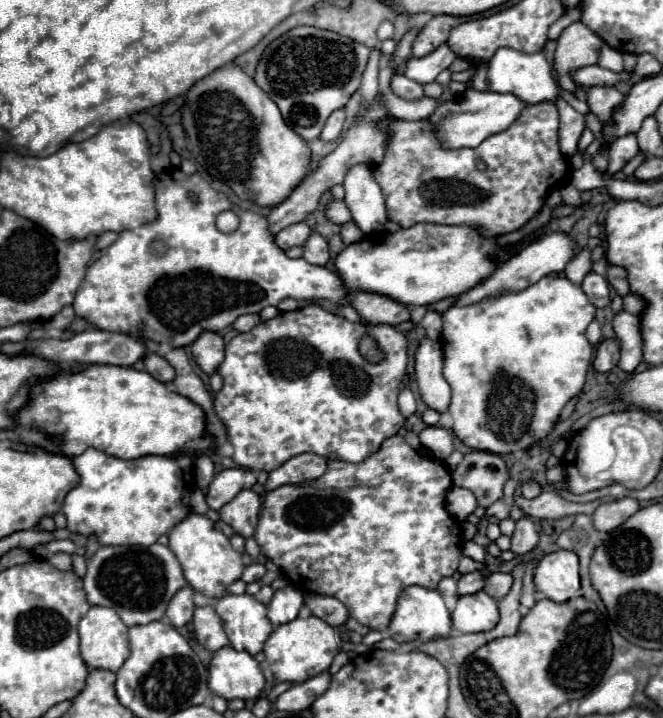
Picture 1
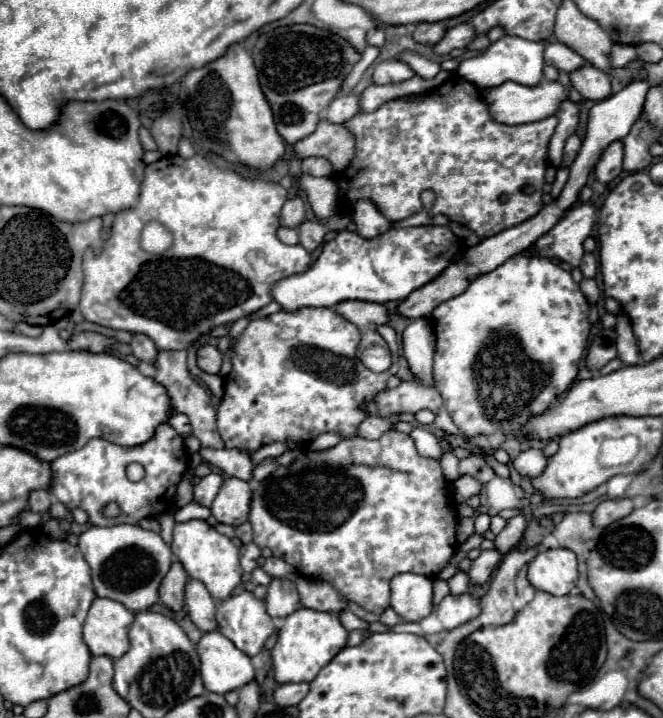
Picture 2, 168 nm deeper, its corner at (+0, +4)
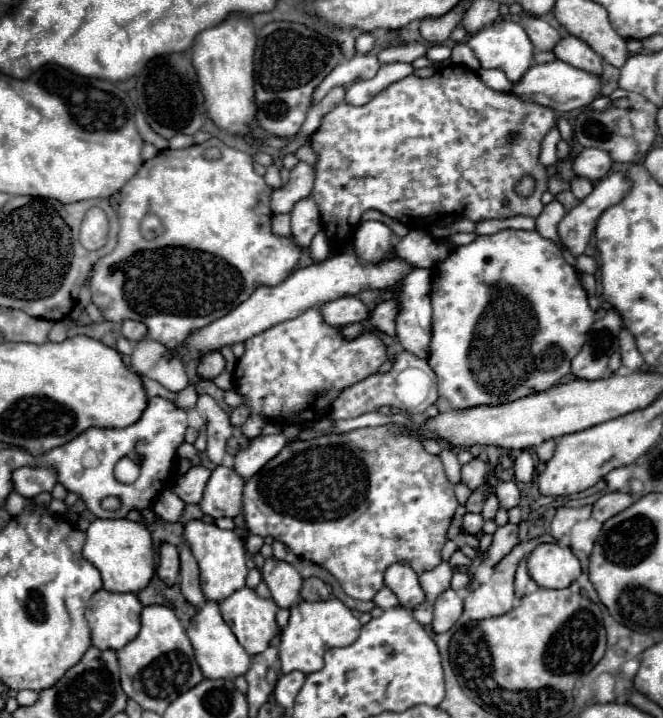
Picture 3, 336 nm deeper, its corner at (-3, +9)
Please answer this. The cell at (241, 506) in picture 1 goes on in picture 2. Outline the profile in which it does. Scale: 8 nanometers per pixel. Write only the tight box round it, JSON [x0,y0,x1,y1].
[210,478,252,526]

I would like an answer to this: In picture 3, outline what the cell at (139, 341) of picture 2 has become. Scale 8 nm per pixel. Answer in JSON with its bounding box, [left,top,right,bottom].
[121,319,147,341]

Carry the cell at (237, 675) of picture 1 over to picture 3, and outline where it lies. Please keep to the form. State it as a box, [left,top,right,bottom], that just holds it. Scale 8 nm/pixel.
[187,601,251,679]

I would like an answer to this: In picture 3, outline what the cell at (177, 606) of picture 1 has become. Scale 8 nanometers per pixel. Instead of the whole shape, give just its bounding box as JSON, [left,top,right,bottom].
[157,543,179,585]

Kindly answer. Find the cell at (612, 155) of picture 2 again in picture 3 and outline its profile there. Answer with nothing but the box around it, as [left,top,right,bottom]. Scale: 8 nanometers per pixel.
[573,149,613,181]

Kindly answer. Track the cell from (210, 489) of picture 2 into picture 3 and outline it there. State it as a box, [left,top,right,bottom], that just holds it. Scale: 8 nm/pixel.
[173,465,211,503]

